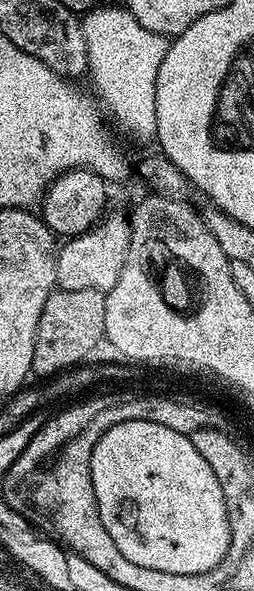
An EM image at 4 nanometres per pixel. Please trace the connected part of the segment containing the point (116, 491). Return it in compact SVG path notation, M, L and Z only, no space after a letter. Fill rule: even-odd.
M127 420L115 424L92 451L90 474L98 502L98 514L114 543L138 567L150 567L174 575L196 575L218 566L231 544L223 488L215 470L192 445L191 439L153 420Z

